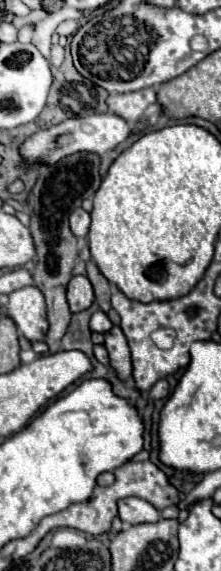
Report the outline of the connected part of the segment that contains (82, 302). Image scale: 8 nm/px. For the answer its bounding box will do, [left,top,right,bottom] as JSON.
[71,276,93,312]

